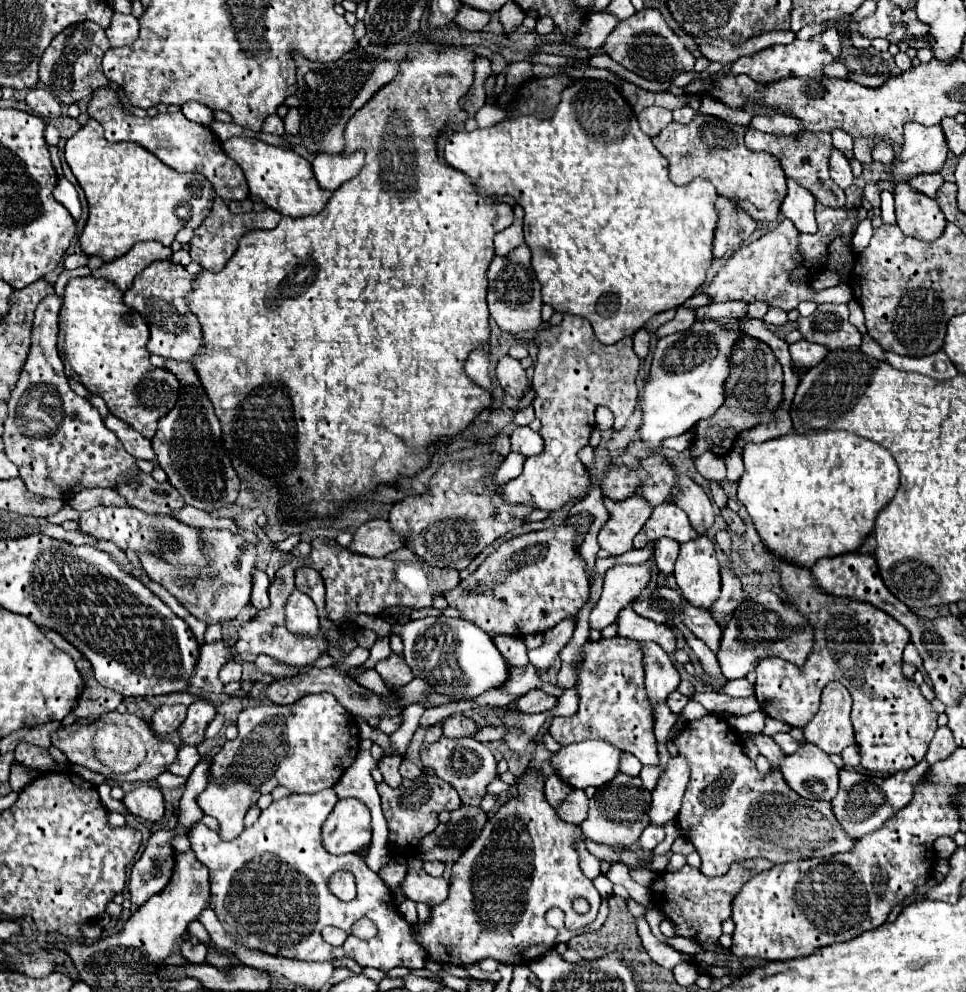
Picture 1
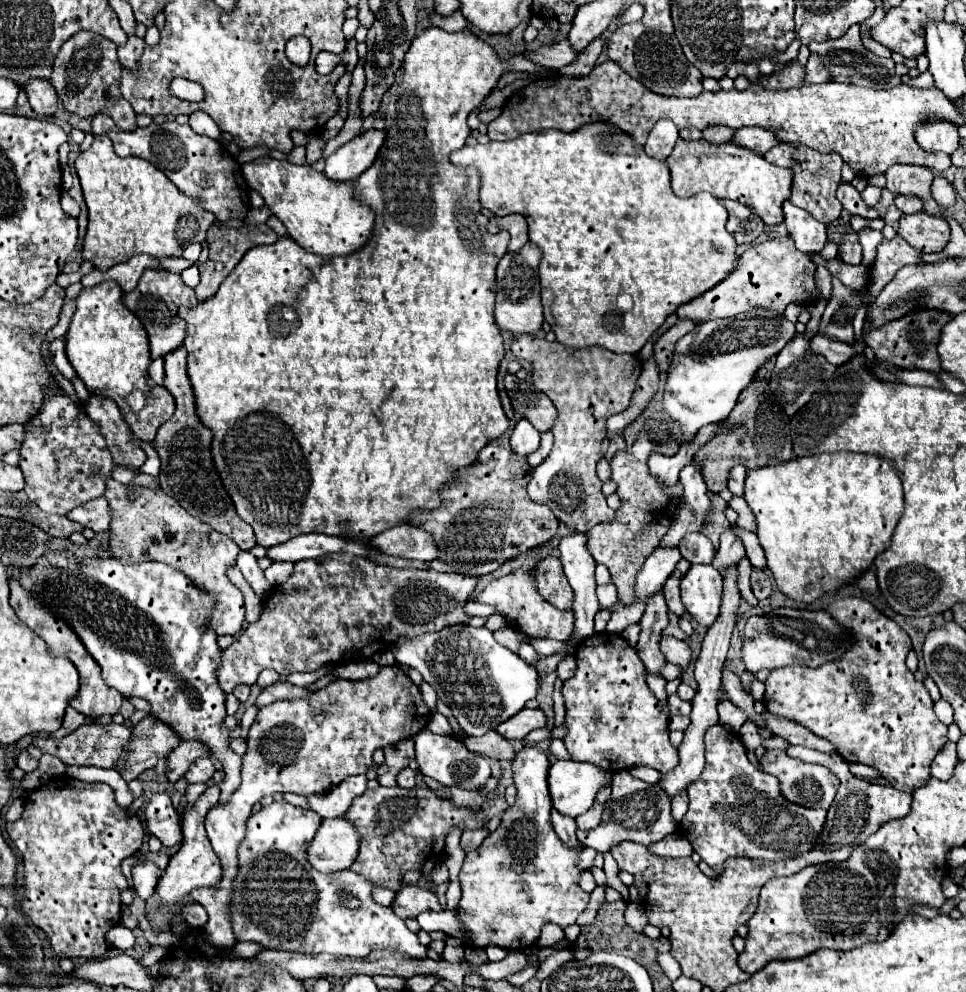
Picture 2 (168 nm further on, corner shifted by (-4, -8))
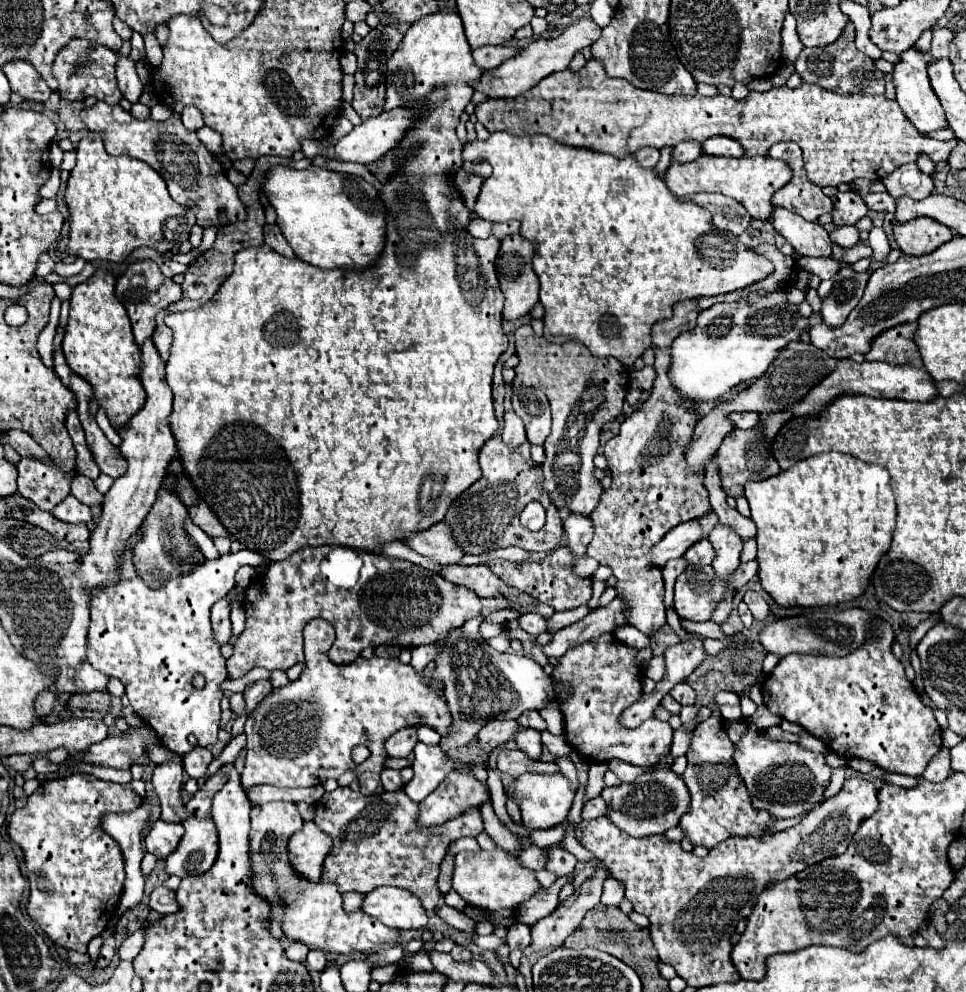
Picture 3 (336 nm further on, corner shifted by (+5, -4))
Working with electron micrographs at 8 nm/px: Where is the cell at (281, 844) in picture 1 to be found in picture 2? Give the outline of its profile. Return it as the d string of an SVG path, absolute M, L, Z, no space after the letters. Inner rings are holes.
M273 802L261 812L253 812L247 824L247 838L237 850L239 872L233 880L233 894L229 902L229 920L233 934L239 942L251 940L261 944L265 950L285 950L285 952L303 952L303 954L335 954L335 956L353 956L365 958L371 950L391 950L417 960L427 958L427 946L417 940L417 934L411 932L405 922L391 912L391 906L381 906L373 900L375 884L369 882L363 874L353 870L341 870L333 874L323 874L311 866L307 860L309 844L319 830L323 818L289 802ZM337 890L347 890L361 900L357 910L349 910L341 904Z

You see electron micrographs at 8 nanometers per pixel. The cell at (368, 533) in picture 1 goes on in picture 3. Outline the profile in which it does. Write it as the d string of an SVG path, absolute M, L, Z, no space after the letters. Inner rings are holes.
M434 524L432 528L424 532L412 534L406 544L416 550L422 556L428 556L442 565L458 564L464 552L457 545L454 536L450 534L450 528L446 524Z

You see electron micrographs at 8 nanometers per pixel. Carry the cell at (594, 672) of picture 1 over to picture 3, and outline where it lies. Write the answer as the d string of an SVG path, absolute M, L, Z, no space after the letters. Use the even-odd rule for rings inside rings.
M602 634L596 640L570 648L558 658L552 676L574 688L574 694L566 700L566 704L562 704L566 738L584 758L588 758L588 762L608 762L612 758L620 758L634 766L652 768L664 754L670 752L672 728L668 722L650 718L634 730L622 728L618 722L622 710L642 696L644 672L636 664L636 654L636 648L622 644L616 636Z

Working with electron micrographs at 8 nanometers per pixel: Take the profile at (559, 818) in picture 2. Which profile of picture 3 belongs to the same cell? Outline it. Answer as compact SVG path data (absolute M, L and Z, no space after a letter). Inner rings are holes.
M556 844L550 846L550 852L548 852L548 862L546 862L546 870L554 872L556 878L562 878L566 874L570 874L574 870L574 866L578 864L576 856L572 856L570 852L558 848Z

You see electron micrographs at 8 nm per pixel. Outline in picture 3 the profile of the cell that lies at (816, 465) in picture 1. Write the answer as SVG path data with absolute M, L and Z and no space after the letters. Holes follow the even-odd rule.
M826 452L826 454L818 454L818 456L810 456L808 460L796 462L790 470L780 472L778 476L772 476L770 480L762 480L762 482L748 482L746 486L746 500L750 504L752 510L752 520L758 526L758 578L762 588L772 596L772 600L782 606L782 608L792 608L792 606L802 606L802 608L812 608L812 606L836 606L840 602L850 602L858 596L864 594L870 576L878 564L878 560L888 552L890 542L892 542L892 532L896 526L896 504L894 504L894 496L892 496L892 488L890 488L890 476L886 472L886 468L882 466L874 466L874 464L864 464L862 460L856 460L854 456L842 454L842 452Z

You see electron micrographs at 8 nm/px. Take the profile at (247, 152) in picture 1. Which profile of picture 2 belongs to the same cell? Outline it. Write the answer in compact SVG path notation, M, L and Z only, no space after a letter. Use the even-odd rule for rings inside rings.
M263 156L241 164L243 176L251 190L259 192L265 206L283 222L287 234L307 252L321 256L345 256L361 248L371 236L373 212L353 200L353 182L333 182L309 164L297 166L289 160Z

